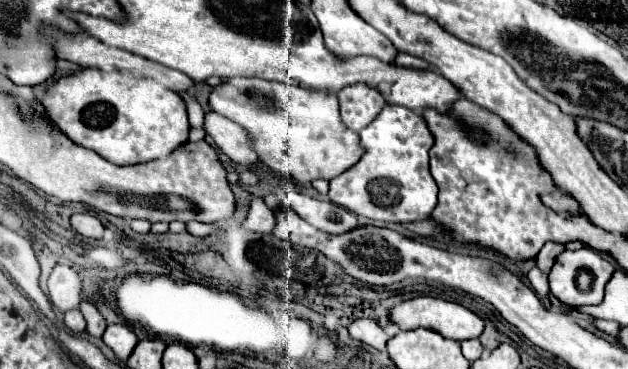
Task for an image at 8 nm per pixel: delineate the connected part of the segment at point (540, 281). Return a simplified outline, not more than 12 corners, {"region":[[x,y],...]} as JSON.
{"region":[[538,267],[527,274],[529,282],[544,306],[550,310],[547,300],[548,275]]}

